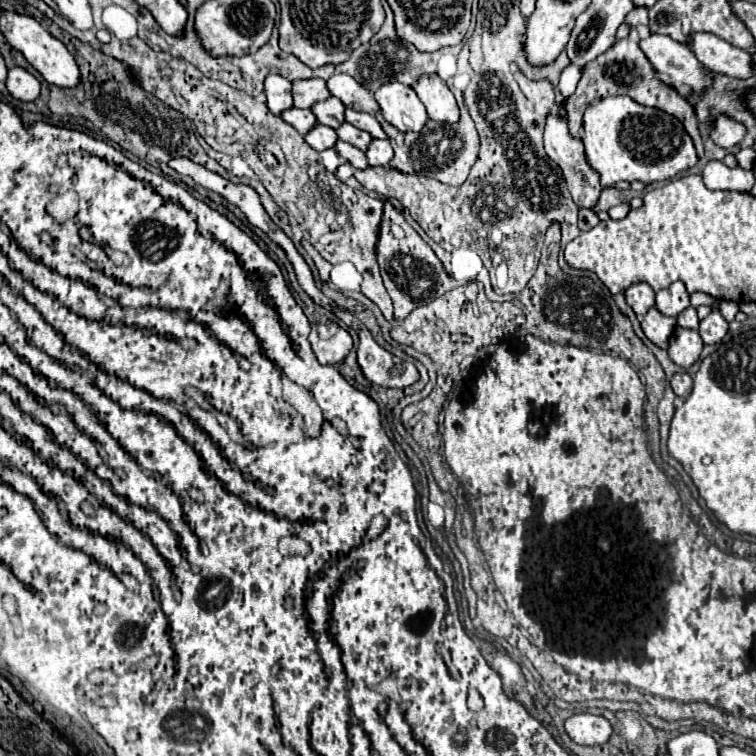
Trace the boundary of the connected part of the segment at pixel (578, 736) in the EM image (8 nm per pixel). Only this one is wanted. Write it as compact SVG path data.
M574 714L566 720L564 728L576 744L584 746L606 744L614 732L604 716L594 716L594 714Z

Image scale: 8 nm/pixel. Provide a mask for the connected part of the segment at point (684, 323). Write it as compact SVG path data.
M690 306L684 312L678 314L678 326L680 328L690 328L690 330L698 330L698 316L696 310Z

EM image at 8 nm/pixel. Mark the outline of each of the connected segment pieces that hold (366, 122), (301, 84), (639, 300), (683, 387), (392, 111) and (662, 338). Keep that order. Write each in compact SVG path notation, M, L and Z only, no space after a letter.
M346 108L344 114L346 114L346 122L354 124L354 126L360 128L360 130L366 130L372 138L388 138L386 132L382 130L380 122L378 122L372 114L368 114L368 112L358 112L358 110L352 110L352 108Z
M308 78L308 80L294 80L292 82L292 96L296 108L310 108L314 102L324 100L330 96L326 82L320 78Z
M644 282L630 286L624 294L626 294L628 306L632 306L636 316L644 316L654 306L654 290Z
M678 372L678 374L672 376L670 386L672 386L672 390L674 390L676 396L688 398L690 392L692 392L692 378L690 378L686 372Z
M390 82L380 86L374 96L386 122L400 132L420 132L428 120L424 104L418 100L416 92L410 86Z
M652 308L640 322L646 338L650 342L654 342L658 348L668 348L668 340L676 328L676 318L670 318L670 316L664 316L660 314L656 308Z

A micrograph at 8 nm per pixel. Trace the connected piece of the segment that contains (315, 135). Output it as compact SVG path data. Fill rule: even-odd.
M316 124L306 136L304 136L304 140L314 148L314 150L328 150L328 148L334 148L334 144L336 144L336 132L334 132L334 128L328 128L328 126L324 126L324 124Z

